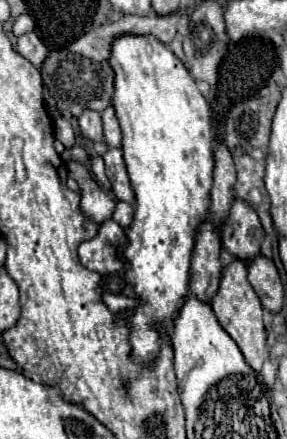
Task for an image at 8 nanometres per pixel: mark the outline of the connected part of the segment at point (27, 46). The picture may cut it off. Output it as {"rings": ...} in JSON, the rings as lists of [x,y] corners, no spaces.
{"rings":[[[24,33],[18,37],[18,43],[16,43],[16,51],[26,57],[38,71],[42,69],[42,63],[44,59],[48,57],[48,49],[44,47],[44,43],[34,35],[34,33]]]}

